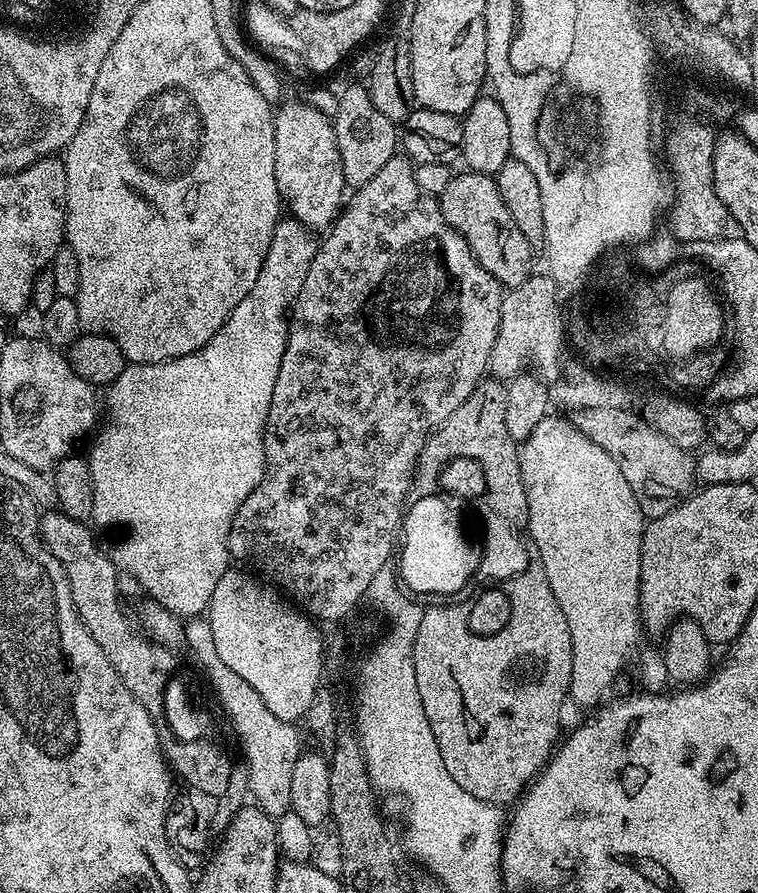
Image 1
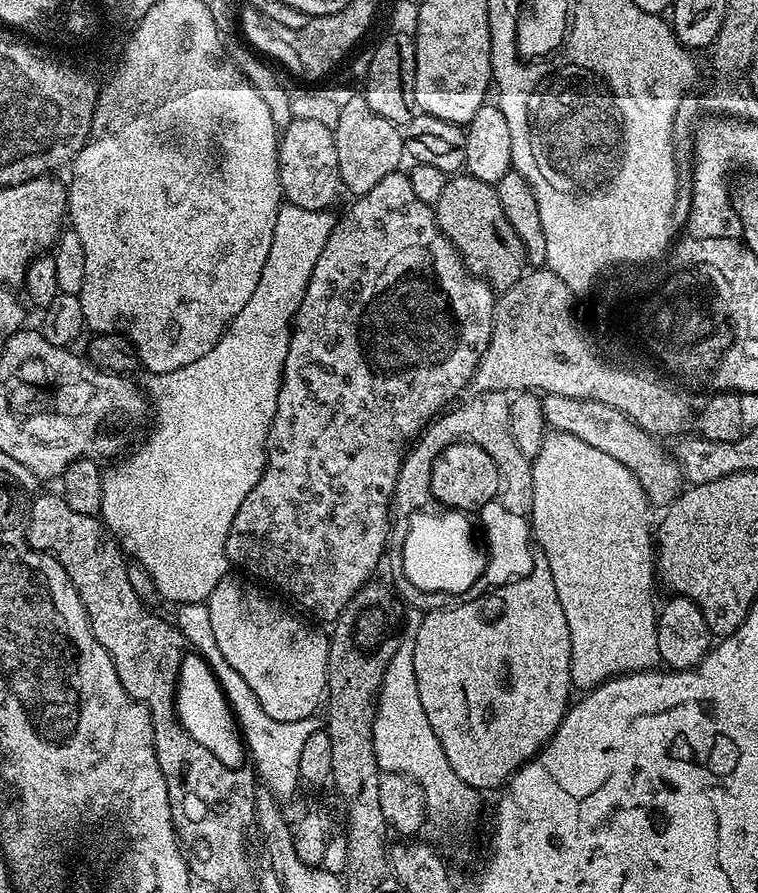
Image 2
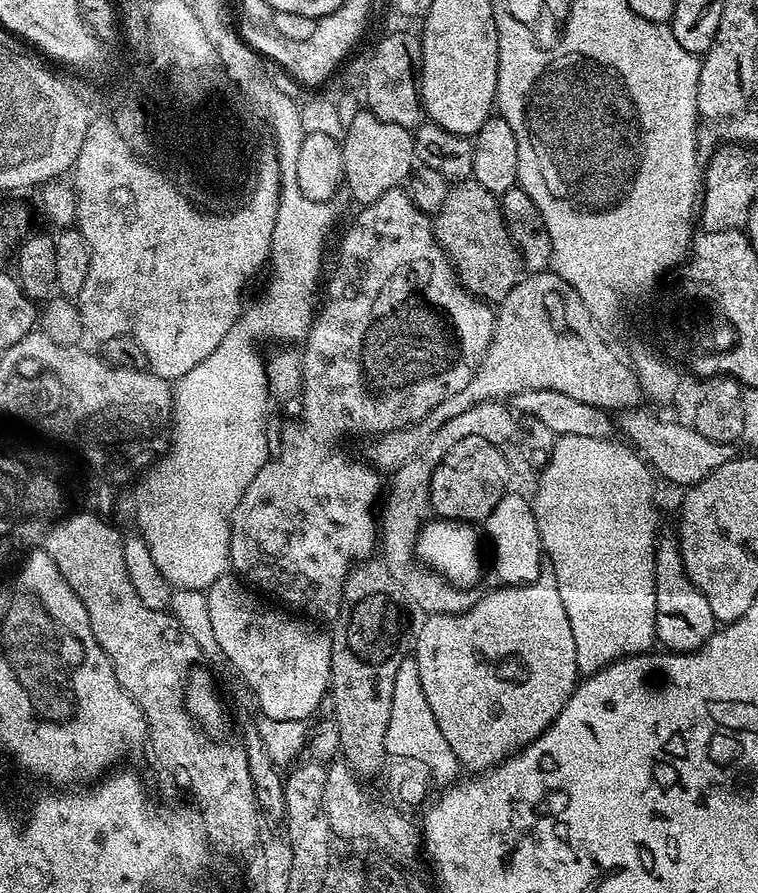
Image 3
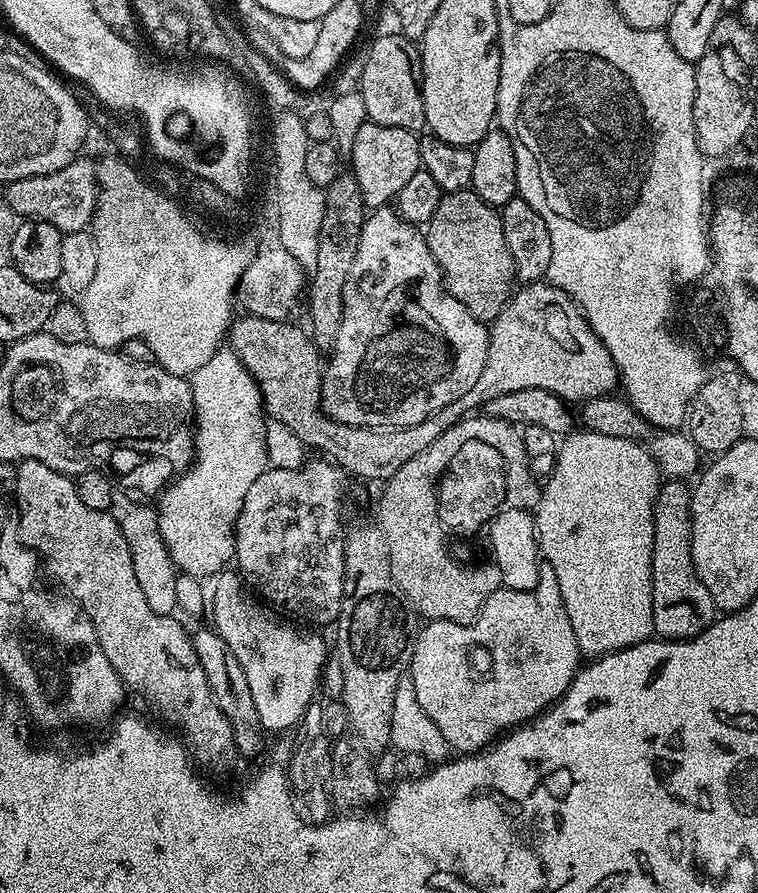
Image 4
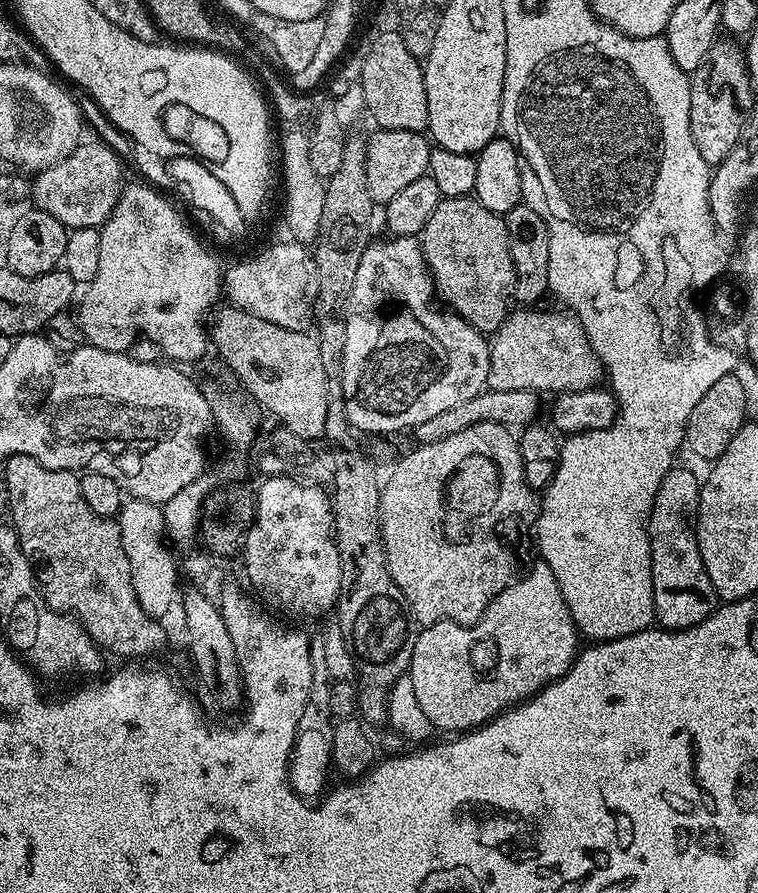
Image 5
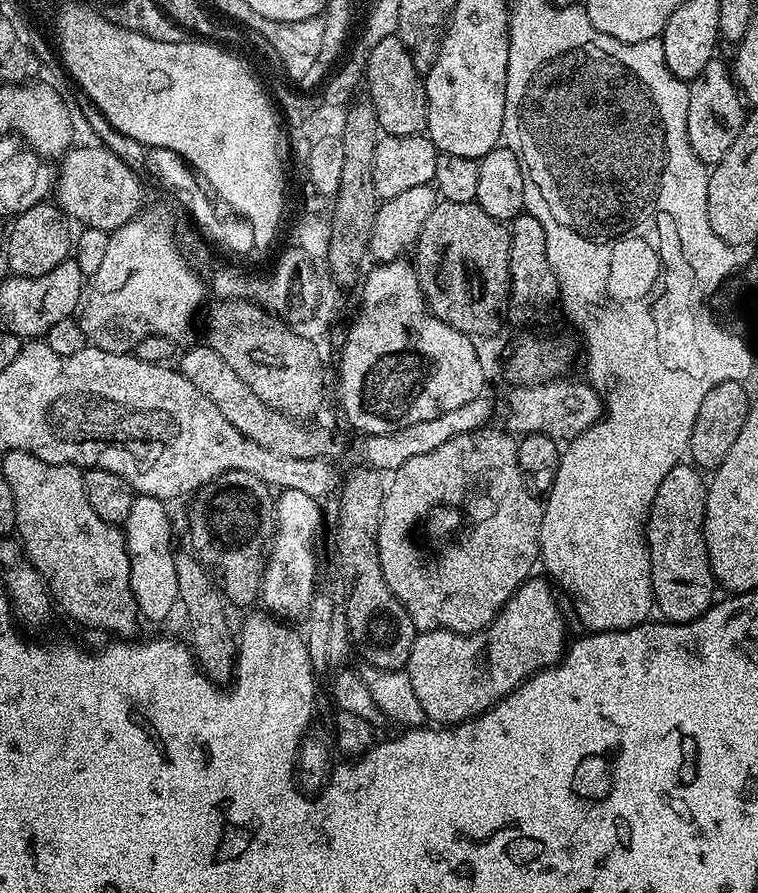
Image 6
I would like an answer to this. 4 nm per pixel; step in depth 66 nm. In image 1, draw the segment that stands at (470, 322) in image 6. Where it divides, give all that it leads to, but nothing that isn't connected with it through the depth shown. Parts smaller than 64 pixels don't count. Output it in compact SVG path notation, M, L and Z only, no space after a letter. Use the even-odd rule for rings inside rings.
M471 170L457 171L450 178L446 190L438 198L440 213L446 223L468 243L477 262L505 289L517 288L533 275L534 250L526 242L522 230L514 226L502 194L498 194L495 175Z

